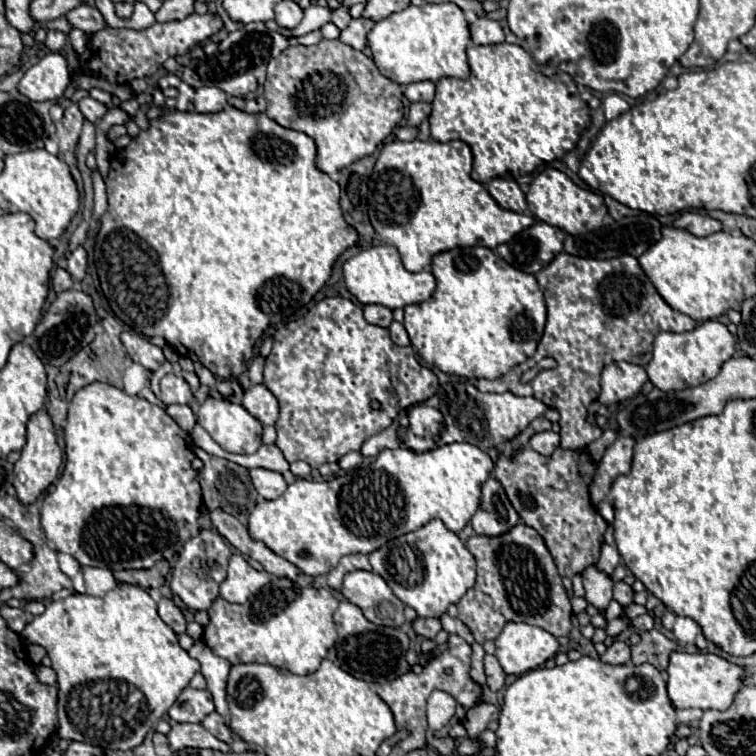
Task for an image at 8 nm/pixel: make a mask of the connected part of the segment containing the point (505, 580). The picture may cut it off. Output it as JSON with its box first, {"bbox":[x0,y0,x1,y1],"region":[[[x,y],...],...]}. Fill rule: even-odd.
{"bbox":[457,522,571,644],"region":[[[519,522],[503,536],[471,536],[467,550],[475,556],[477,580],[457,602],[459,620],[473,632],[477,644],[495,640],[507,622],[539,626],[555,638],[571,632],[571,604],[557,566],[543,538],[527,524]]]}

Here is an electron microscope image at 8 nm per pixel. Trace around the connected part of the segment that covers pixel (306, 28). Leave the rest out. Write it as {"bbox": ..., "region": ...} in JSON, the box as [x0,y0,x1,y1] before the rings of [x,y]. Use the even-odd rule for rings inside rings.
{"bbox":[291,6,331,36],"region":[[[309,6],[309,8],[305,10],[303,20],[299,22],[297,28],[291,30],[291,34],[293,34],[293,36],[303,36],[303,34],[307,34],[307,32],[311,32],[311,30],[319,30],[319,28],[321,28],[325,22],[329,22],[329,20],[331,20],[331,10],[329,10],[329,8]]]}

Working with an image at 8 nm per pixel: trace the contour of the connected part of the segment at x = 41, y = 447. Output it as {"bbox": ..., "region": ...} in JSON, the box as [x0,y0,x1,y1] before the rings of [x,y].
{"bbox":[13,408,63,504],"region":[[[43,408],[29,418],[29,422],[27,422],[27,444],[21,450],[21,458],[15,462],[15,482],[13,482],[13,486],[17,490],[17,498],[23,504],[35,502],[41,496],[41,492],[47,490],[47,486],[57,478],[61,462],[63,462],[63,452],[57,444],[51,416]]]}

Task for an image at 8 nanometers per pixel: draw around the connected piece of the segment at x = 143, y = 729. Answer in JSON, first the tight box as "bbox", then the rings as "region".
{"bbox":[21,584,199,750],"region":[[[117,584],[103,598],[73,594],[65,600],[51,600],[43,614],[35,616],[21,638],[47,650],[51,666],[57,672],[59,686],[59,736],[65,740],[89,742],[109,750],[129,750],[143,742],[151,726],[171,708],[183,688],[199,670],[195,660],[179,646],[177,634],[159,618],[155,600],[133,584]]]}

